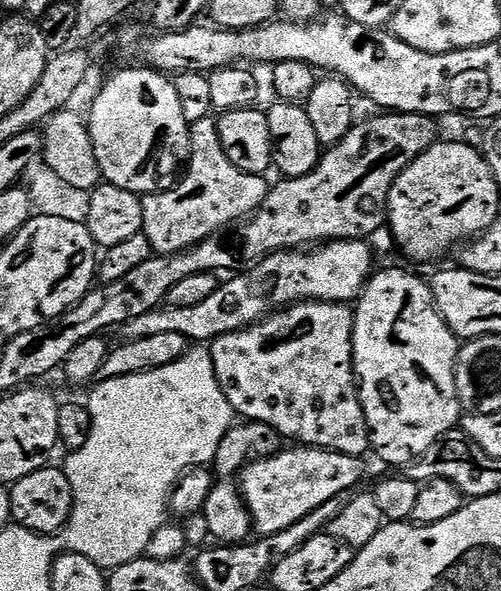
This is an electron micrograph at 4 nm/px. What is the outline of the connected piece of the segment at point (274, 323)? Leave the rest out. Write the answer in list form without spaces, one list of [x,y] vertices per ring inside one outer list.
[[[310,300],[301,301],[299,305],[289,305],[283,311],[277,311],[257,321],[256,324],[248,326],[246,329],[239,329],[233,333],[217,337],[215,341],[211,342],[210,352],[214,359],[218,381],[233,410],[239,416],[241,413],[242,416],[248,417],[244,419],[249,422],[274,427],[274,431],[278,431],[280,436],[289,442],[299,443],[304,447],[329,449],[342,455],[363,458],[365,456],[364,452],[367,454],[370,446],[368,444],[368,424],[366,423],[366,415],[362,411],[360,391],[356,380],[356,366],[352,364],[352,332],[355,326],[356,318],[353,310],[347,304],[335,301]]]

